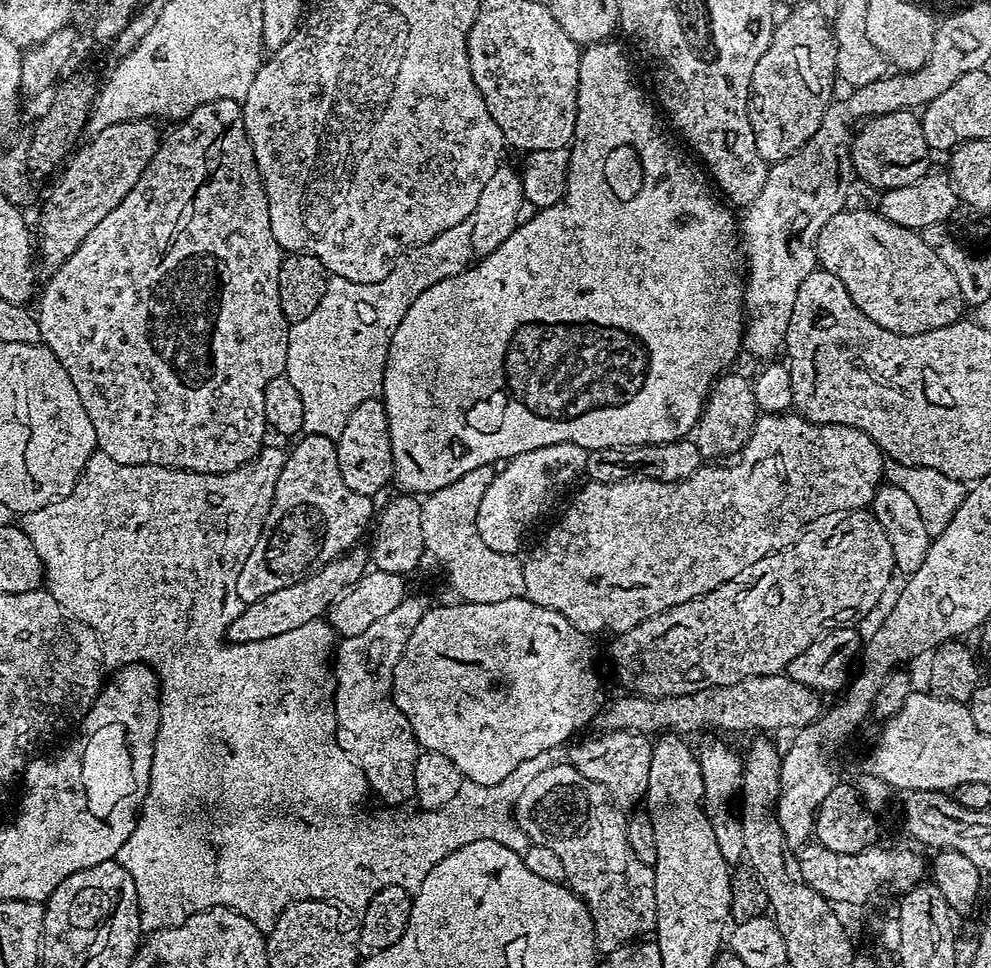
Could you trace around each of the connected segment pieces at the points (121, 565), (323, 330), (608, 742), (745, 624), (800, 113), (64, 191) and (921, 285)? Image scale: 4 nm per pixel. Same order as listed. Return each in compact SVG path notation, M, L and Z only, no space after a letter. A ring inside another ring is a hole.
M261 447L255 460L219 476L212 476L209 472L182 472L178 468L153 464L116 464L114 458L97 450L86 462L74 490L70 490L66 498L22 516L26 538L34 542L34 550L38 550L38 558L44 567L46 591L66 615L84 623L98 638L104 664L112 670L124 668L127 664L147 664L160 682L160 725L156 741L152 744L148 789L144 791L144 802L138 809L134 830L120 848L118 857L119 864L128 871L130 878L134 878L140 927L148 934L178 926L186 922L186 918L208 908L232 908L252 921L260 933L266 934L276 925L276 917L299 900L332 900L344 908L363 910L372 896L384 887L402 887L409 894L415 894L435 864L442 862L446 854L470 842L493 840L506 846L506 850L521 854L530 847L526 834L522 834L516 824L514 805L516 795L524 789L526 782L544 768L540 765L540 756L522 762L522 766L518 766L512 774L506 774L506 778L494 786L465 783L457 789L450 802L433 812L400 812L404 810L388 808L382 809L382 812L364 812L360 803L364 800L364 792L366 796L366 781L360 769L352 763L352 758L336 745L336 719L330 707L334 691L334 668L330 663L334 656L334 633L327 619L306 622L306 626L298 626L298 630L289 630L286 634L278 634L278 638L266 638L253 644L222 642L227 637L230 622L238 618L242 607L236 589L238 574L250 550L254 550L254 542L258 542L258 534L272 505L278 474L282 474L285 453L268 447Z
M465 222L458 226L450 226L450 230L442 230L442 234L438 234L430 242L401 252L392 261L390 274L382 278L382 282L359 284L341 276L329 275L326 294L322 294L318 310L314 310L314 314L309 314L307 318L302 318L302 322L291 325L288 330L286 374L290 382L294 382L294 390L298 390L304 403L304 432L307 435L337 440L346 426L346 418L350 418L350 414L354 414L354 410L358 410L362 402L375 400L383 393L390 338L394 338L398 322L406 318L410 302L414 302L414 298L418 298L422 290L430 290L434 282L442 282L464 271L473 260L470 223Z
M628 731L602 732L599 735L576 746L571 745L567 761L583 777L594 781L597 787L605 788L617 807L635 807L643 799L649 782L651 741L640 733Z
M857 510L837 515L829 524L832 524L829 528L820 528L824 526L809 527L796 537L789 548L784 548L780 552L775 552L758 562L754 562L754 566L746 566L746 570L742 570L742 574L738 574L738 578L718 586L714 591L707 592L705 596L699 596L690 602L682 602L662 614L638 622L638 626L634 626L630 630L619 633L613 639L616 641L613 642L608 656L612 659L613 674L620 679L620 684L624 687L621 689L638 696L681 696L714 686L730 686L734 682L742 682L746 678L778 676L787 669L790 662L794 662L797 654L802 654L802 650L806 650L806 646L810 646L810 642L814 642L814 638L818 638L824 632L829 632L832 628L851 625L856 622L852 620L866 615L867 612L874 611L876 603L883 598L884 591L887 590L888 583L891 582L892 576L894 577L896 572L894 550L890 550L890 538L886 538L882 526L868 510Z
M815 3L800 4L781 24L779 21L773 27L770 46L766 46L766 54L758 58L758 66L754 66L750 82L748 117L754 130L754 146L758 146L758 154L763 160L774 165L814 138L824 111L834 99L832 80L836 79L836 37L832 34L829 19L825 18Z
M146 119L106 126L106 130L95 133L92 141L89 139L72 153L40 212L38 268L41 273L51 274L59 270L62 262L82 246L86 234L90 234L90 230L94 230L94 226L98 226L98 222L102 222L102 218L106 218L106 214L134 190L134 182L142 178L146 166L150 166L160 148L162 132L152 124L155 123L151 119Z
M864 208L845 210L834 214L816 239L816 258L823 271L834 274L842 286L846 286L846 294L854 302L870 322L878 322L886 330L903 336L922 334L930 330L938 330L942 326L950 326L965 315L966 305L962 298L962 290L958 286L958 278L950 274L950 270L942 262L935 247L923 240L919 231L892 224L879 211L867 212Z

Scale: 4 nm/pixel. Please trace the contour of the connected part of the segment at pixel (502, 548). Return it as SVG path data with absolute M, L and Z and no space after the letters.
M555 444L518 454L497 471L494 482L490 482L482 503L478 506L478 534L490 550L509 554L519 553L520 543L528 527L555 502L560 491L577 475L583 473L588 452L582 446Z

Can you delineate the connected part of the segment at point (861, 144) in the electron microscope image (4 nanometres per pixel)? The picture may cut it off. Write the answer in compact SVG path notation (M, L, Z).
M912 110L865 119L855 129L850 151L855 175L861 176L866 183L873 184L876 190L916 184L918 178L930 170L930 149L923 133L921 117Z

